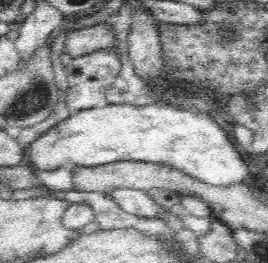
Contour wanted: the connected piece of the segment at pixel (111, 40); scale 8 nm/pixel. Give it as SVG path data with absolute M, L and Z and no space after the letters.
M111 21L103 22L71 30L64 39L62 51L72 59L77 59L80 55L99 48L115 48L116 50L115 31L111 24Z

